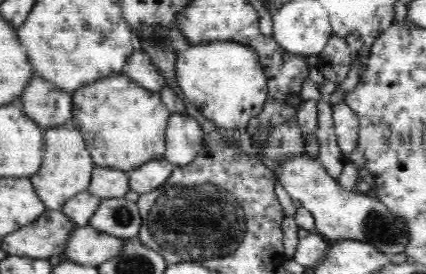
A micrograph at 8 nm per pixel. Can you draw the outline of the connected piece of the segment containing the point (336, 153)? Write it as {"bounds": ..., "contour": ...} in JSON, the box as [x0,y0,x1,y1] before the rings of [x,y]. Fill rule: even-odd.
{"bounds":[315,96,348,181],"contour":[[[324,96],[317,101],[317,107],[318,124],[315,134],[319,144],[318,156],[326,172],[338,181],[345,163],[348,162],[348,157],[341,151],[337,141],[332,104]]]}

